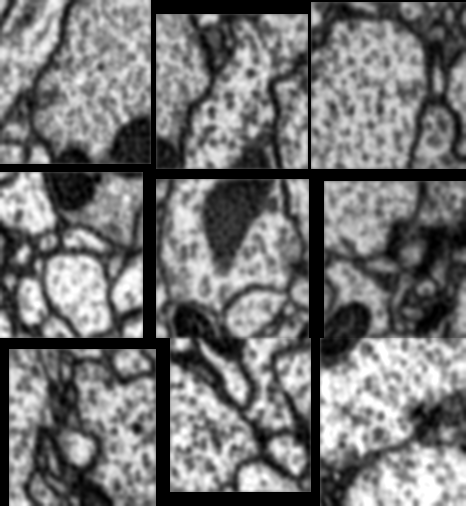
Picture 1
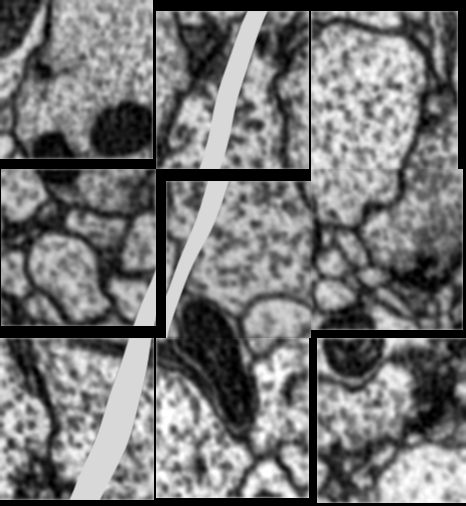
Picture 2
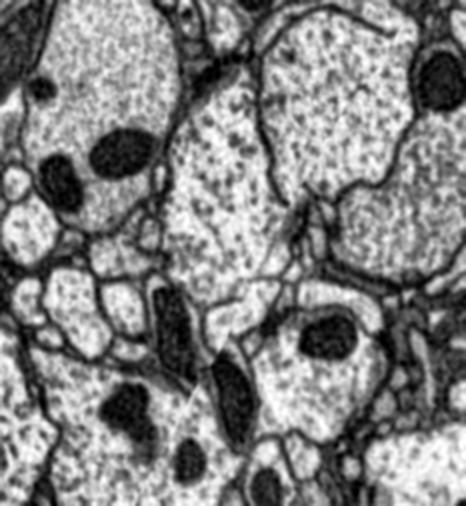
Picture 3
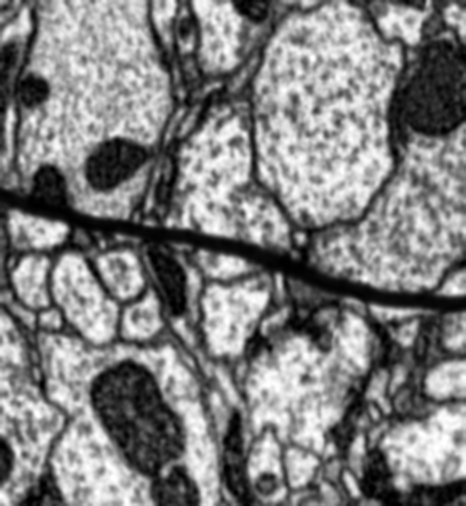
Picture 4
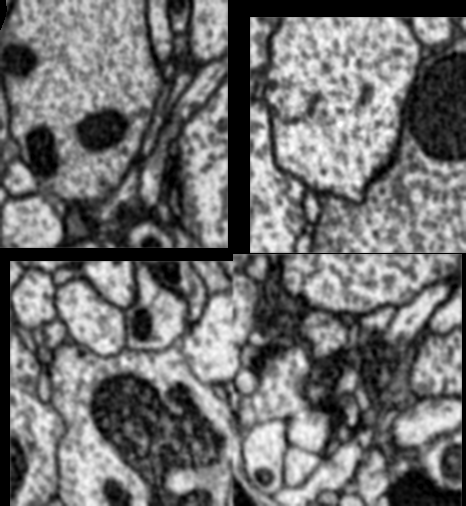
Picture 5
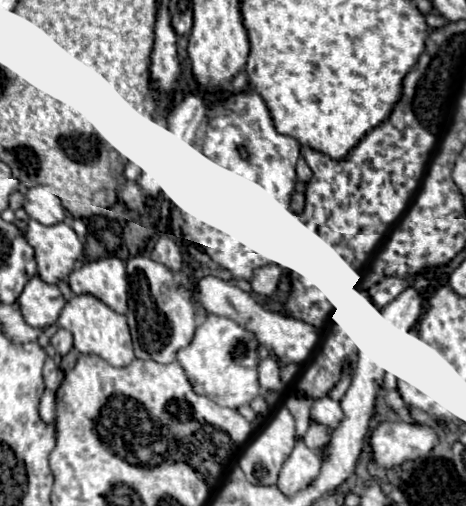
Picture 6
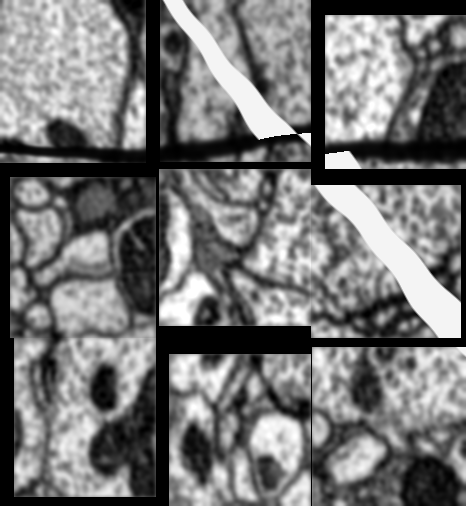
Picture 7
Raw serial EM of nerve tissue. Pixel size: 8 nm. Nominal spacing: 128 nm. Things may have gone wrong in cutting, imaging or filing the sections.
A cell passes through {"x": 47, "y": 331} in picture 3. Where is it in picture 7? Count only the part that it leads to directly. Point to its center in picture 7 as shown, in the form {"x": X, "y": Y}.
{"x": 38, "y": 317}

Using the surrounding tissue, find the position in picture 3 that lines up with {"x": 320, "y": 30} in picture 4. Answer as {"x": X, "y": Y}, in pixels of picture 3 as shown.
{"x": 318, "y": 22}

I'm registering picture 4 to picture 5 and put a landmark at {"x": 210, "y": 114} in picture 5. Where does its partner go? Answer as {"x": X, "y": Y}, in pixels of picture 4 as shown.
{"x": 211, "y": 146}

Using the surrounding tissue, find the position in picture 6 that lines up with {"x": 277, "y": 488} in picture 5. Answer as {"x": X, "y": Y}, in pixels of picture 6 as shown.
{"x": 269, "y": 495}

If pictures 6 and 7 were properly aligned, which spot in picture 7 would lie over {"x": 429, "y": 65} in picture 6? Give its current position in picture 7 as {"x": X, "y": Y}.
{"x": 425, "y": 100}

